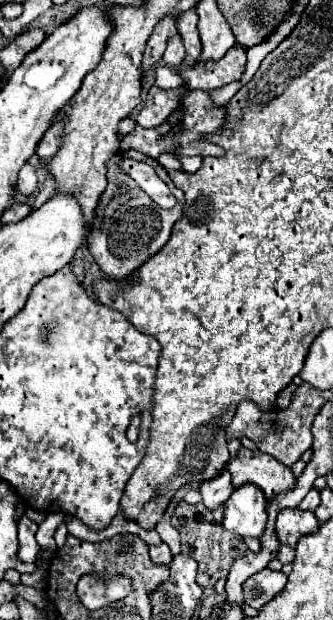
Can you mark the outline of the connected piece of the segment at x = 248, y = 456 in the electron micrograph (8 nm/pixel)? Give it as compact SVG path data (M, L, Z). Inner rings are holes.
M240 448L238 458L228 462L228 470L232 474L234 488L244 484L254 484L264 492L268 500L296 486L292 470L282 462L278 462L276 458L262 454L260 450Z

